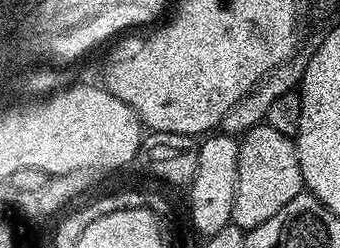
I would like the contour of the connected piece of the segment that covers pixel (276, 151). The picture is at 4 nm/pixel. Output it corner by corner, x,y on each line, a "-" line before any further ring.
261,123
241,134
238,141
238,166
236,167
236,199
232,203
232,224
237,229
249,231
268,223
280,207
292,203
304,192
300,171
298,146
293,140
272,126

